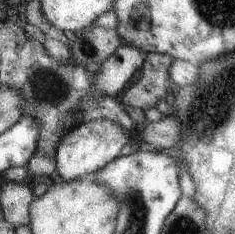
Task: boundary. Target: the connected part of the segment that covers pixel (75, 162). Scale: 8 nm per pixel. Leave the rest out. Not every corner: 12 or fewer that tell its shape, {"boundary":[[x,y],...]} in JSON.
{"boundary":[[91,120],[60,141],[67,182],[93,178],[130,135],[119,122]]}

